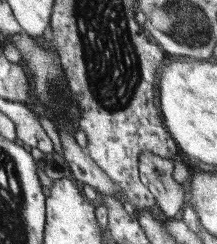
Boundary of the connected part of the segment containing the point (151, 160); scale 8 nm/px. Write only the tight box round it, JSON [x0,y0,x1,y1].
[139,152,187,219]

